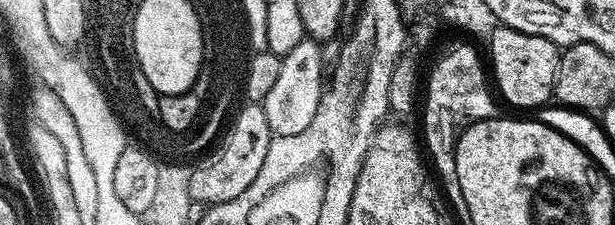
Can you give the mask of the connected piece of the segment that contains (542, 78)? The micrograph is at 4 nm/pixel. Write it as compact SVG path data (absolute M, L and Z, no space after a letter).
M505 26L495 27L494 33L488 38L488 44L488 64L492 69L492 80L496 85L497 95L499 92L514 108L541 109L551 103L560 55L559 45L548 38L524 34L520 30Z

